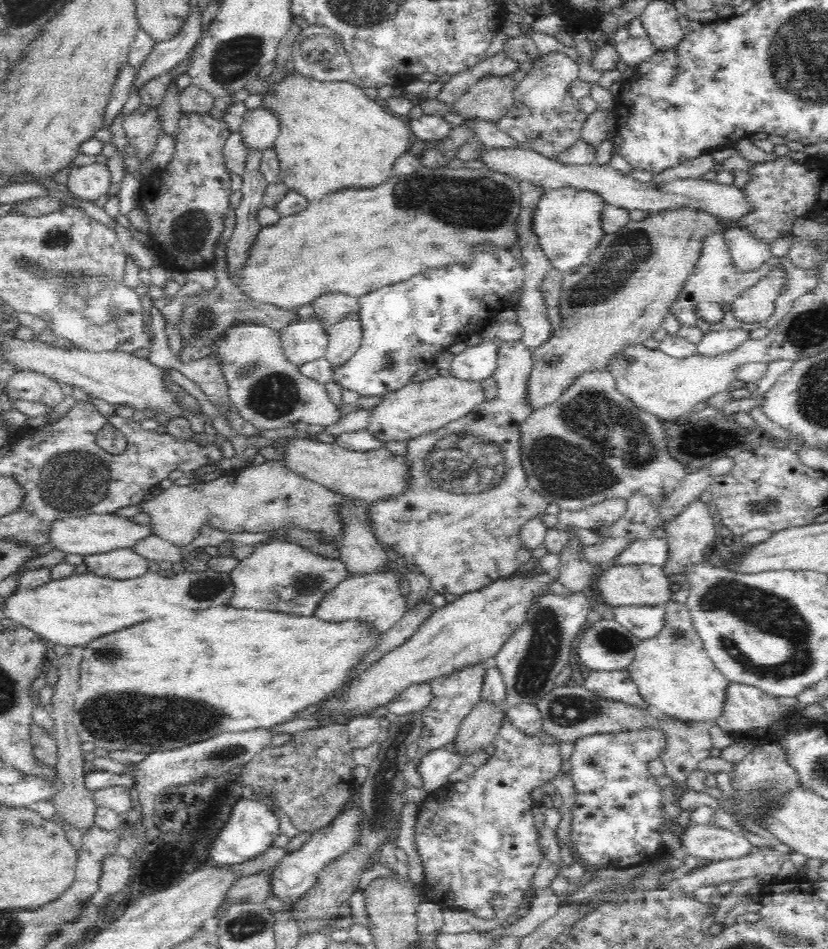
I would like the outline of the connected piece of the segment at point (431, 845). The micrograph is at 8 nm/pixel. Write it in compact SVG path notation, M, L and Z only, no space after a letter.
M504 721L491 745L491 757L483 766L464 781L446 783L428 793L418 804L418 812L414 826L414 842L425 868L425 879L422 892L429 902L438 904L444 910L462 909L472 912L484 919L494 918L491 900L496 895L507 895L518 891L519 908L515 915L523 919L534 906L536 890L533 880L540 861L545 854L539 843L539 831L532 817L534 788L539 789L547 781L551 781L561 772L560 741L542 731L531 739L520 735L516 727Z

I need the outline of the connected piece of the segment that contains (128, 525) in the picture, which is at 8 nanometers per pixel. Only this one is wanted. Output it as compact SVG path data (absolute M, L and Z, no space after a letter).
M107 514L54 519L52 524L48 526L48 534L46 535L48 535L50 546L56 551L63 552L66 555L80 554L80 556L84 556L117 550L117 548L128 548L136 540L148 536L149 533L148 526L140 526L126 518Z

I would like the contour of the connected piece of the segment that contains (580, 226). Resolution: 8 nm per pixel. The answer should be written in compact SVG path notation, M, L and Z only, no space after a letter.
M563 187L546 191L534 216L534 230L553 268L568 274L588 262L605 237L604 212L608 206L608 201L592 189Z

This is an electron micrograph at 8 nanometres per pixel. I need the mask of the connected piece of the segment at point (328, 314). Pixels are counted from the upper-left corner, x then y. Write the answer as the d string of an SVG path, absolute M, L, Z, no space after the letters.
M328 292L311 302L314 312L322 317L327 325L340 322L350 312L359 312L359 299L346 296L344 292Z

